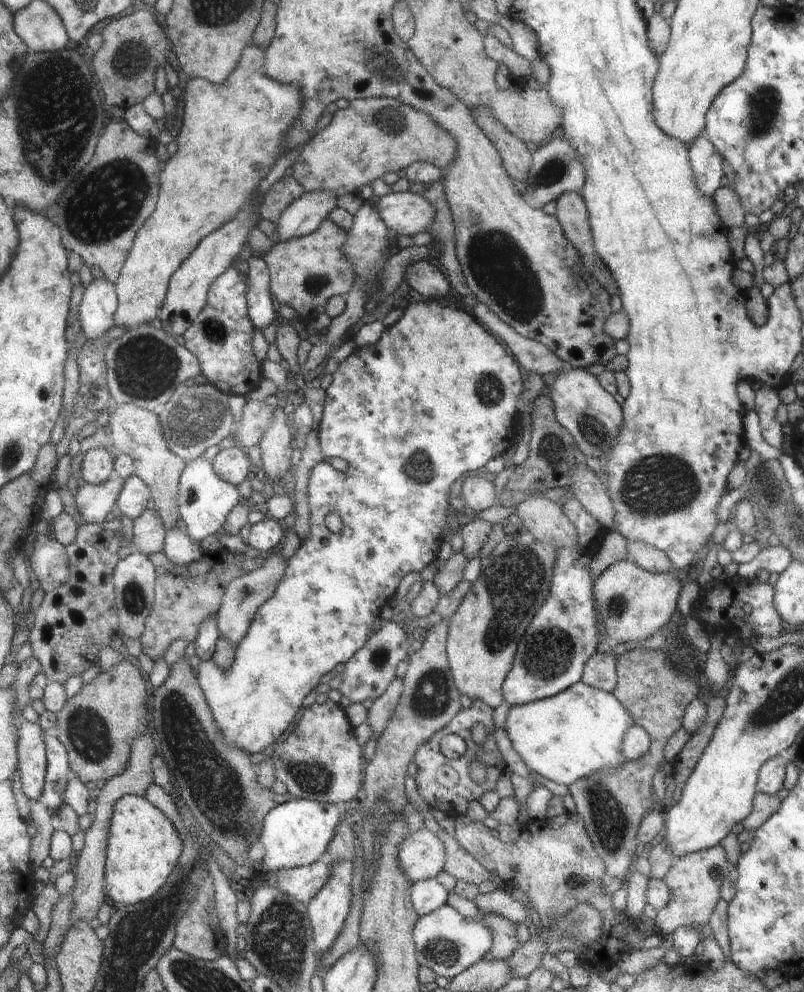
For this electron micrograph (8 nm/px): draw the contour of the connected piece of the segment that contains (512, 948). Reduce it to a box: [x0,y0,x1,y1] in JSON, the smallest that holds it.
[482,913,520,960]

